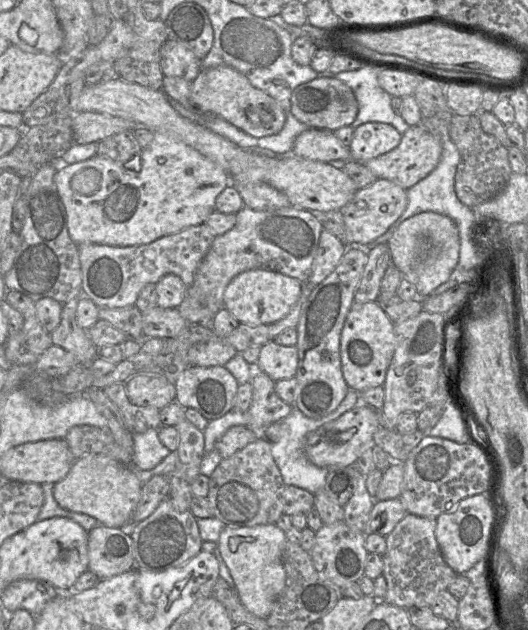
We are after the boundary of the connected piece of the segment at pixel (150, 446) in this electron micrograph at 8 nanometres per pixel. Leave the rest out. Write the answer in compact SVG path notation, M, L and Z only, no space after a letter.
M158 429L132 435L134 442L133 463L128 465L133 470L151 470L162 462L171 451L159 440Z

